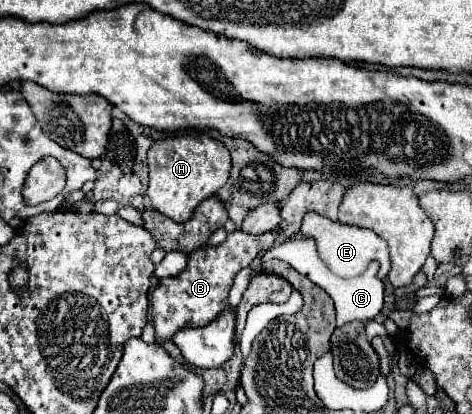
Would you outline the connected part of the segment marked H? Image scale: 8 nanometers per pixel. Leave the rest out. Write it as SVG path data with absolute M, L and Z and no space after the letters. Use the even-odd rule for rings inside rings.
M208 134L168 136L150 146L148 168L150 184L146 196L150 206L170 218L186 220L202 200L214 196L220 186L226 184L230 172L230 152L222 142L210 138Z

